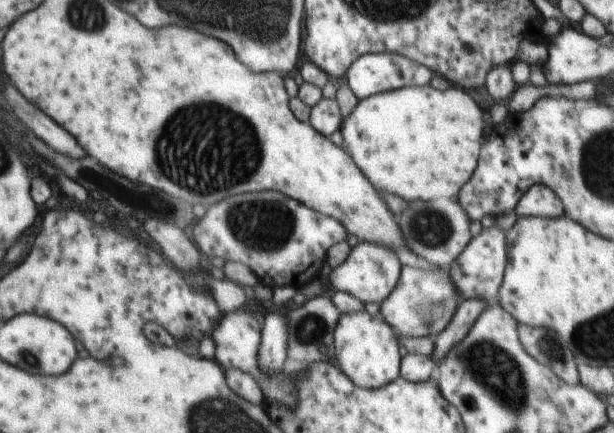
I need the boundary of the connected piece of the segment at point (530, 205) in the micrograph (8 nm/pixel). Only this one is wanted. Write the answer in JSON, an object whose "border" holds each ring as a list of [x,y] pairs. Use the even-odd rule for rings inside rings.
{"border":[[[541,185],[529,187],[515,208],[518,216],[559,219],[563,214],[562,204],[553,190]]]}

